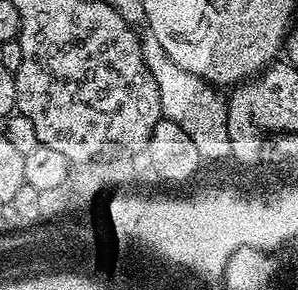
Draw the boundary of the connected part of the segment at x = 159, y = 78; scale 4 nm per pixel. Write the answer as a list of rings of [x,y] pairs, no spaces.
[[[149,32],[141,35],[144,64],[148,64],[148,72],[156,80],[156,88],[160,88],[160,108],[162,116],[172,120],[172,124],[180,124],[184,132],[196,144],[196,152],[207,163],[218,162],[221,158],[229,159],[230,141],[228,140],[228,116],[226,115],[226,98],[215,87],[205,82],[200,76],[192,76],[192,72],[184,72],[164,48],[160,48],[160,40]]]

